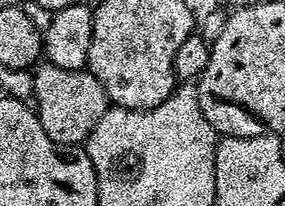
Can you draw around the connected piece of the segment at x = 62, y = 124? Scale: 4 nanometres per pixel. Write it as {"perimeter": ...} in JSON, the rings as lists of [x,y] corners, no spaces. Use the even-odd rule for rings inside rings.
{"perimeter":[[[47,62],[37,63],[32,74],[32,92],[36,95],[34,111],[42,130],[46,130],[55,144],[83,145],[94,126],[98,126],[98,118],[102,118],[110,106],[102,82],[87,70],[62,70],[62,66]]]}

